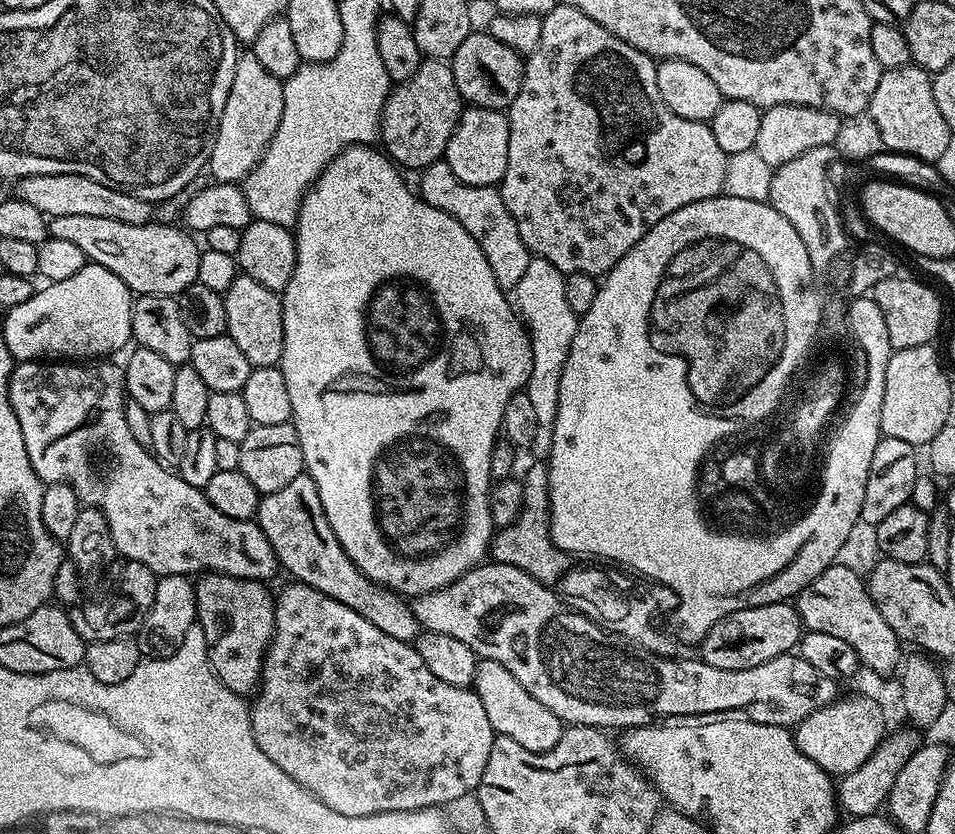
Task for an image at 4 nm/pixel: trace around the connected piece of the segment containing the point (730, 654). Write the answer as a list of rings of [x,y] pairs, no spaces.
[[[791,603],[743,608],[710,626],[698,645],[698,656],[710,666],[718,666],[718,670],[750,670],[770,662],[770,658],[789,655],[799,645],[801,635],[800,616]]]

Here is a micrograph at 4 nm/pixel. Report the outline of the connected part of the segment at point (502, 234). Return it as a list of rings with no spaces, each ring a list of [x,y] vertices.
[[[442,158],[423,169],[419,176],[418,194],[422,199],[430,206],[438,206],[438,210],[450,214],[454,222],[462,222],[466,234],[470,234],[470,238],[482,246],[482,254],[486,254],[486,262],[490,262],[490,270],[494,270],[498,286],[515,290],[518,282],[522,282],[522,274],[526,274],[530,253],[522,242],[522,234],[518,234],[518,226],[514,226],[514,218],[510,218],[510,210],[506,210],[506,202],[502,202],[499,187],[470,186],[454,178],[454,170],[450,170]]]

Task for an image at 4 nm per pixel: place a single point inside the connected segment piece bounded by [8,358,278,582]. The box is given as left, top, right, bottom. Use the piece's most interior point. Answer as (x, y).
(72, 415)

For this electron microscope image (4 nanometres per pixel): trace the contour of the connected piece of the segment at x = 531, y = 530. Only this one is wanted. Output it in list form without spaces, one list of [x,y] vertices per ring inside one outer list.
[[[532,462],[528,469],[522,475],[522,483],[524,485],[524,505],[518,514],[518,518],[514,518],[514,522],[510,522],[510,526],[499,529],[493,535],[490,556],[495,563],[505,564],[506,566],[514,566],[518,570],[522,570],[526,574],[530,574],[530,578],[534,578],[538,582],[549,586],[559,585],[560,579],[568,573],[569,568],[573,567],[574,560],[567,552],[563,552],[554,542],[552,531],[550,530],[550,522],[552,515],[550,514],[550,490],[548,489],[548,466],[544,462]]]

